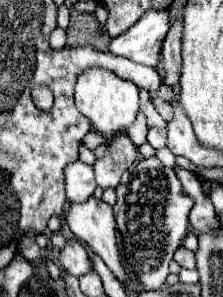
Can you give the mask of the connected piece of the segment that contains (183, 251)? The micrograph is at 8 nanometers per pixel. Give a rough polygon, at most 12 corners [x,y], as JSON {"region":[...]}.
{"region":[[185,246],[175,250],[173,258],[181,268],[195,268],[195,254]]}

